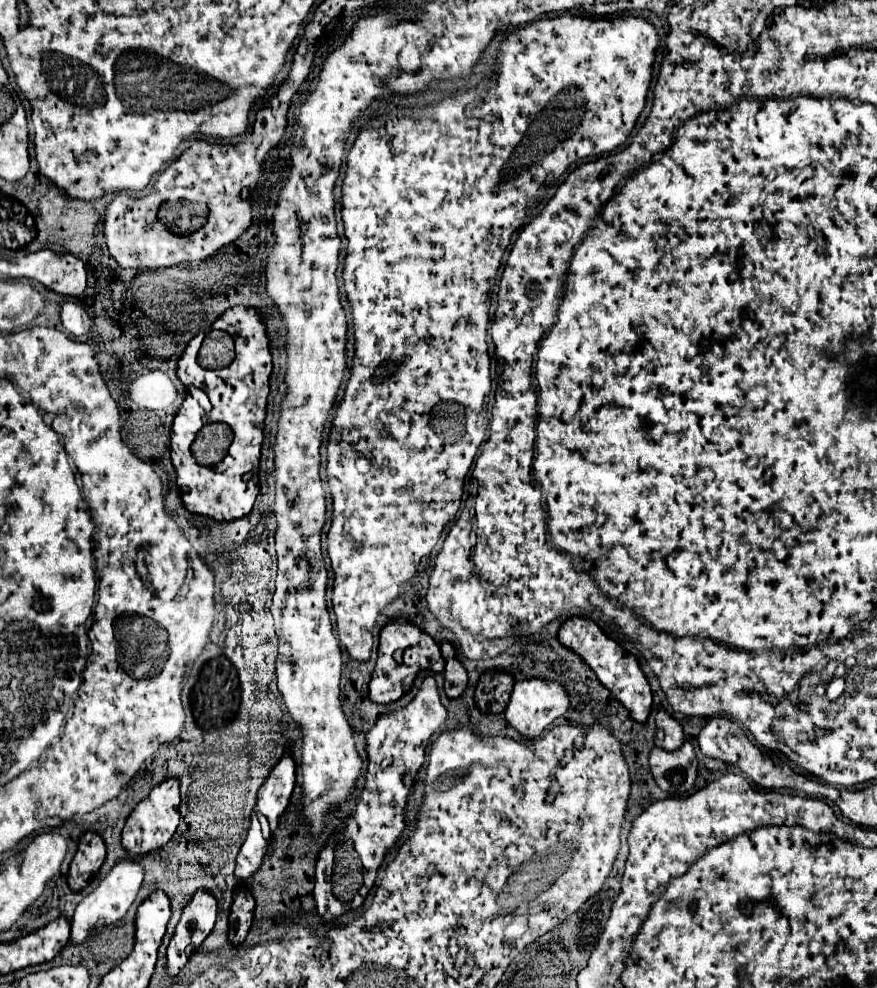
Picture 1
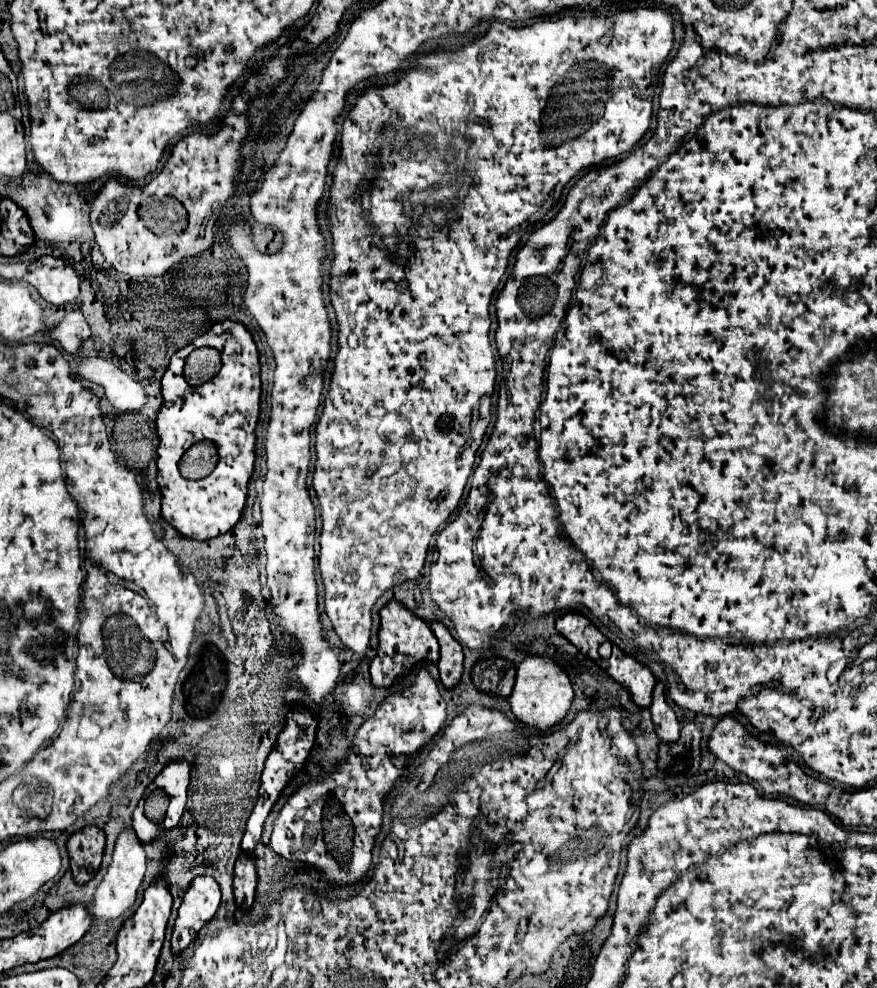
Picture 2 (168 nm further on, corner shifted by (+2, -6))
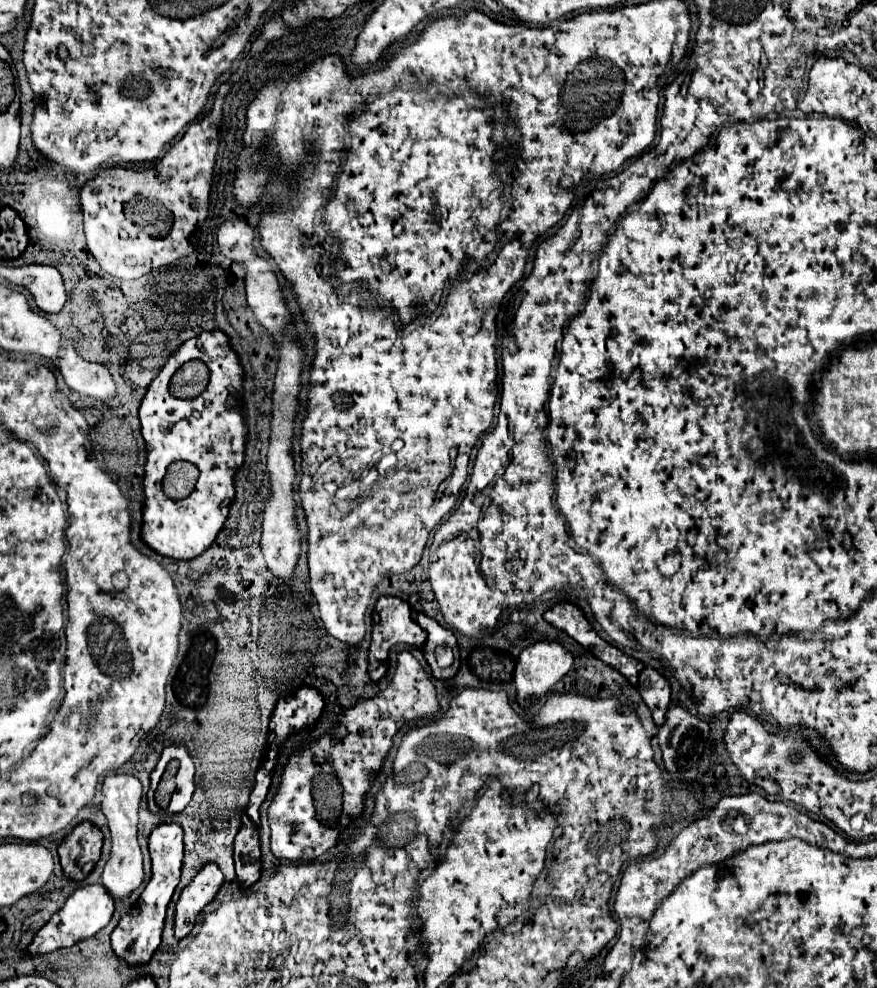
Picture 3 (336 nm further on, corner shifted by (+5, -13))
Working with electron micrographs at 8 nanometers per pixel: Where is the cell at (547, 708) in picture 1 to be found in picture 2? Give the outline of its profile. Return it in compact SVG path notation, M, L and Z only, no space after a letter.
M528 656L520 666L516 674L516 684L510 694L510 708L522 724L528 724L536 730L548 730L554 724L562 722L572 706L574 690L566 676L566 672L550 658L542 656Z

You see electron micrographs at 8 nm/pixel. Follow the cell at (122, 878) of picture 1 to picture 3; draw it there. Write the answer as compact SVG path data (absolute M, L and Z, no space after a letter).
M107 775L103 781L103 803L101 811L107 817L111 831L111 857L103 869L103 885L115 899L125 899L143 881L143 857L137 843L137 823L139 823L139 803L141 803L141 781L135 775Z

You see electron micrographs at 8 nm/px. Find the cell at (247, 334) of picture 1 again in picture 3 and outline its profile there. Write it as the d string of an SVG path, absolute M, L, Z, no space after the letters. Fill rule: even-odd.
M205 331L181 347L167 359L165 367L147 387L139 405L141 435L147 447L147 463L143 475L143 523L141 539L159 555L187 561L201 555L221 531L229 503L235 497L233 475L243 463L247 427L241 417L243 369L237 355L229 347L223 331ZM199 359L209 367L209 385L195 399L175 399L169 395L169 379L187 361ZM173 461L189 461L199 469L199 479L193 493L185 499L171 501L165 497L161 479Z

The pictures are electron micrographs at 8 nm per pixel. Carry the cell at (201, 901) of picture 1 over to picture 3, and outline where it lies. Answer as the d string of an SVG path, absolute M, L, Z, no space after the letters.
M205 863L201 871L195 875L195 879L183 887L179 901L177 901L177 913L175 913L175 937L183 939L195 925L195 919L199 911L211 903L223 883L223 873L215 863Z

